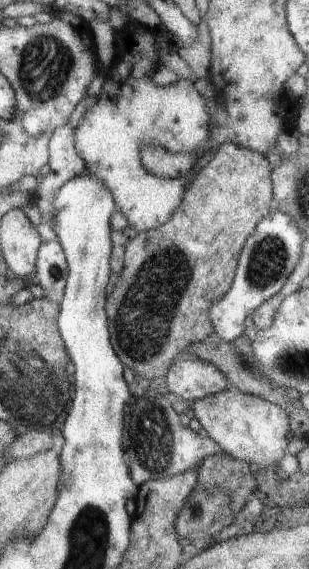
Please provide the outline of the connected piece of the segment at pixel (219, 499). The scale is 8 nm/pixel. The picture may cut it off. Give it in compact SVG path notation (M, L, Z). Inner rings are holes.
M224 452L214 453L202 461L197 469L197 482L176 513L174 529L179 538L184 537L190 541L212 537L215 530L226 529L244 510L246 497L250 499L257 491L256 487L259 479L254 471L250 470L250 464L242 460L235 460Z

